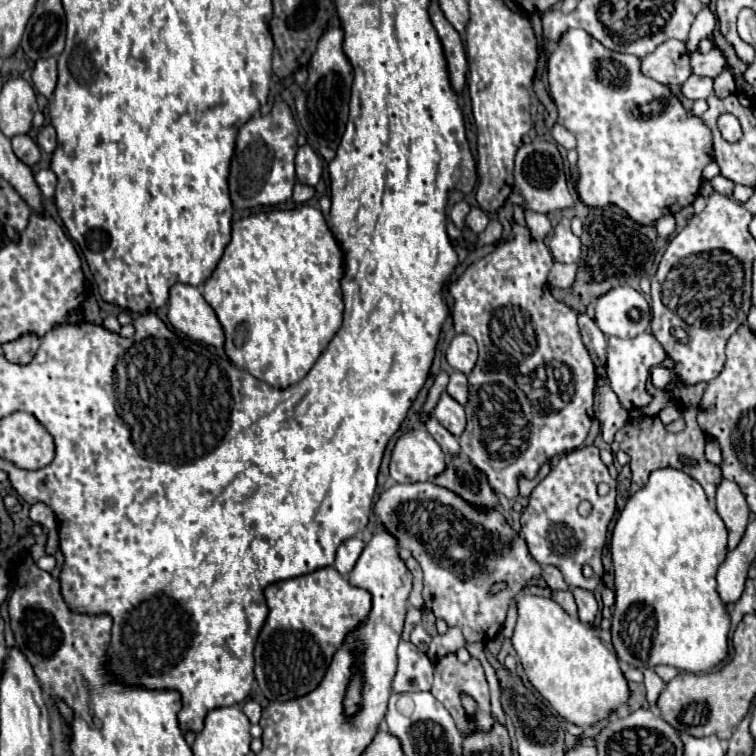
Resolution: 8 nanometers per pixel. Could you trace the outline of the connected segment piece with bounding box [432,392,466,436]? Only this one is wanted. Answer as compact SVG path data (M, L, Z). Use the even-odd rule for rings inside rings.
M444 392L440 396L440 400L438 400L438 404L436 404L436 408L434 408L432 414L438 418L438 422L448 432L452 432L454 436L460 436L462 434L462 430L466 426L464 408L456 400L452 400L452 396L448 396L448 392Z

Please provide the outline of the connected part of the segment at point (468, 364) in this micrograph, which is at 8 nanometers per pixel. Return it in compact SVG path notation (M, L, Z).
M456 334L446 350L446 360L454 370L464 372L466 376L472 372L478 358L476 340L468 334Z

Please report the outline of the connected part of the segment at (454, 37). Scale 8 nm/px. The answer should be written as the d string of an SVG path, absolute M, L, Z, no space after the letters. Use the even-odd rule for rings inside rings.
M432 2L430 4L430 20L440 36L440 42L442 42L442 48L444 48L444 56L446 56L446 62L448 62L448 76L450 76L450 84L452 84L452 90L456 94L462 92L464 84L466 84L466 50L464 50L464 44L462 44L462 38L460 34L446 22L438 2Z

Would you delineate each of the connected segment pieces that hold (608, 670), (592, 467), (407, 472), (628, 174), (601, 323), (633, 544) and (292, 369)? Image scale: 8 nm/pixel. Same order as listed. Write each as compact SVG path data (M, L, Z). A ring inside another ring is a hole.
M520 594L514 598L514 604L518 608L518 618L512 646L528 682L564 720L584 728L626 706L630 694L618 658L600 642L594 630L568 616L568 612L564 612L564 608L552 598Z
M596 446L578 448L566 456L562 456L550 474L534 488L530 494L530 502L522 512L522 536L528 544L532 558L538 564L556 566L568 588L584 588L594 592L602 580L602 550L606 544L608 522L612 520L616 510L616 480L608 474L606 464L600 460L600 450ZM606 482L610 492L606 496L596 494L596 486ZM588 500L592 504L590 516L578 514L578 504ZM588 564L594 570L594 578L582 576L582 566Z
M424 428L404 432L392 450L390 476L396 482L432 480L444 468L446 460L442 450Z
M568 30L560 38L556 52L548 60L548 82L550 82L550 94L552 94L554 104L558 108L558 124L562 124L564 128L568 128L576 136L576 142L578 142L576 144L576 150L578 150L578 172L580 172L580 178L578 178L576 190L580 194L580 200L586 206L608 206L608 204L616 204L624 212L628 212L628 216L632 220L636 220L638 224L654 224L660 216L676 214L680 208L684 208L684 206L688 206L688 204L692 204L696 200L698 188L700 188L700 182L702 182L702 168L712 160L708 156L710 146L712 146L712 134L710 134L710 130L706 128L706 124L700 118L692 116L680 104L680 100L670 94L670 90L666 86L658 84L652 78L646 78L640 72L640 60L636 56L610 52L600 42L596 42L592 36L588 36L586 32L582 32L582 30Z
M618 286L610 292L602 294L596 300L596 324L604 336L618 336L618 338L634 338L642 334L650 324L650 308L644 296L630 288ZM630 308L640 310L640 320L634 322L628 318Z
M658 468L650 474L648 484L628 498L610 542L616 578L612 644L622 662L634 668L668 664L684 672L702 672L726 658L730 616L716 592L716 570L726 556L726 538L728 530L718 512L710 508L704 488L686 472Z
M304 204L234 222L224 256L202 290L224 328L226 356L272 388L300 382L342 324L342 272L342 252L318 208Z

